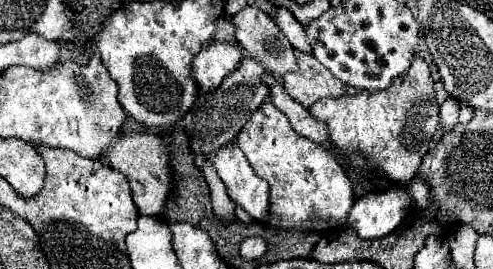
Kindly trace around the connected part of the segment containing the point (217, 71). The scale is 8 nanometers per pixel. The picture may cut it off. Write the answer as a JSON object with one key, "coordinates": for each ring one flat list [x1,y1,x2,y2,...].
{"coordinates":[[212,42,208,44,192,62,194,78,200,92,216,88,230,72,240,66,244,58,244,48,232,42]]}

